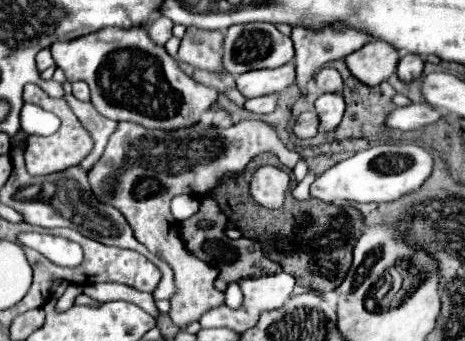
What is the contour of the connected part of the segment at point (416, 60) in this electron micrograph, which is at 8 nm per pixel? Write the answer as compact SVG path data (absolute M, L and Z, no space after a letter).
M405 55L401 57L399 61L399 67L397 67L397 75L403 79L403 81L413 81L417 79L419 75L423 73L423 59L421 55Z

